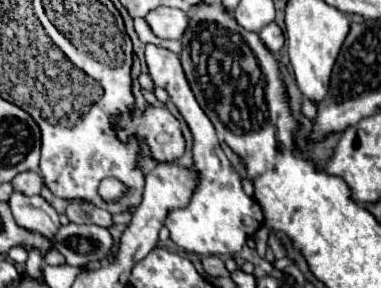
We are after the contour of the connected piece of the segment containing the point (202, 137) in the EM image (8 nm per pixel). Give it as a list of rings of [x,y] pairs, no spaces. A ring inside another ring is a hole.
[[[147,44],[145,58],[147,58],[149,74],[155,82],[155,86],[161,86],[169,92],[171,100],[175,102],[175,106],[183,114],[185,122],[189,124],[193,140],[195,140],[193,168],[199,172],[199,186],[197,186],[189,206],[169,212],[165,226],[171,232],[171,240],[177,246],[185,248],[187,252],[195,252],[201,256],[237,254],[245,246],[247,238],[251,238],[261,228],[261,224],[263,224],[261,206],[243,192],[241,176],[237,174],[237,170],[227,160],[225,152],[221,150],[221,144],[217,140],[217,134],[215,134],[211,120],[207,118],[207,114],[197,104],[197,100],[189,88],[189,82],[185,80],[185,72],[181,68],[179,56],[167,48]]]

